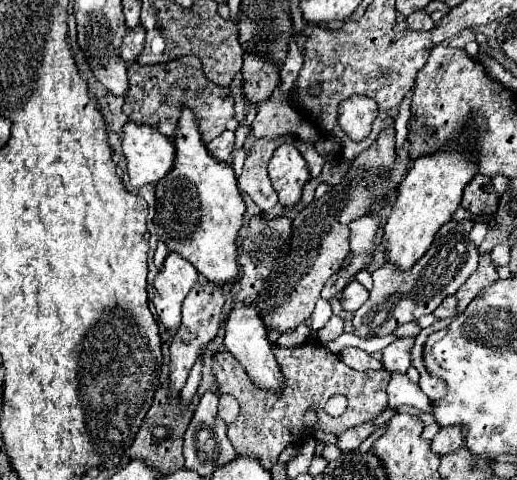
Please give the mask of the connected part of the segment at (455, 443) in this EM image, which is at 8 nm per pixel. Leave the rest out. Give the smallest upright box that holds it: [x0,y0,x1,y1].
[431,425,463,455]

